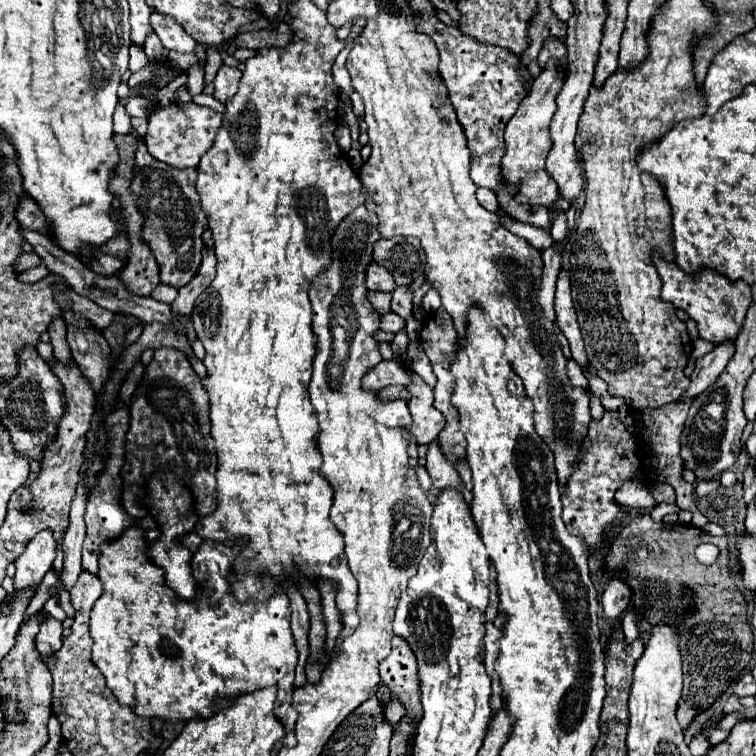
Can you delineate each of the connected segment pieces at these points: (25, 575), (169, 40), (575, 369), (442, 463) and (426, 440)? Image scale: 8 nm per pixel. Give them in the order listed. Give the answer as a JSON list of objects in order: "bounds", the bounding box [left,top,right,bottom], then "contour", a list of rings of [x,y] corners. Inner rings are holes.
[{"bounds":[14,530,56,592],"contour":[[[44,530],[36,534],[30,540],[26,552],[14,562],[16,564],[14,592],[22,592],[26,588],[36,590],[44,574],[52,568],[54,558],[56,558],[56,542],[52,538],[52,532]]]},{"bounds":[150,12,196,54],"contour":[[[152,12],[150,24],[152,24],[154,32],[158,34],[158,38],[162,40],[162,44],[168,50],[178,50],[178,52],[194,54],[196,42],[184,32],[184,28],[180,28],[180,24],[172,16],[162,16],[158,12]]]},{"bounds":[568,360,590,392],"contour":[[[570,360],[570,362],[568,362],[568,378],[570,378],[572,386],[580,386],[580,388],[584,388],[586,392],[590,392],[590,386],[588,386],[588,378],[584,376],[582,368],[580,368],[580,366],[578,366],[574,360]]]},{"bounds":[426,442,460,488],"contour":[[[436,442],[430,444],[428,456],[426,456],[426,470],[432,478],[432,484],[436,488],[460,488],[460,476],[456,472],[456,468],[444,458],[440,446]]]},{"bounds":[408,372,446,444],"contour":[[[410,372],[410,376],[412,376],[412,384],[408,386],[408,392],[410,392],[408,408],[414,418],[410,432],[418,444],[430,444],[432,440],[436,440],[446,420],[442,412],[432,406],[432,388],[414,372]]]}]

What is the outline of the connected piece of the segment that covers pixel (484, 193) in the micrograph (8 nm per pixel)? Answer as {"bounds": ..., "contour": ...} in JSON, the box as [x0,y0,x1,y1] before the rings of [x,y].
{"bounds":[476,188,498,212],"contour":[[[478,188],[476,196],[478,196],[478,202],[480,202],[486,210],[490,210],[490,212],[496,212],[496,210],[498,210],[498,200],[496,200],[496,194],[494,194],[492,190]]]}

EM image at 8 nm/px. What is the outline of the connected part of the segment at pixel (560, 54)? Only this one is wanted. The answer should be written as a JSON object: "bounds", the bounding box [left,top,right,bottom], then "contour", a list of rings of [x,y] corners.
{"bounds":[538,36,566,66],"contour":[[[550,36],[544,42],[544,48],[540,50],[540,56],[538,56],[540,66],[544,66],[550,58],[560,58],[562,62],[566,62],[566,44],[562,40],[556,40],[554,36]]]}

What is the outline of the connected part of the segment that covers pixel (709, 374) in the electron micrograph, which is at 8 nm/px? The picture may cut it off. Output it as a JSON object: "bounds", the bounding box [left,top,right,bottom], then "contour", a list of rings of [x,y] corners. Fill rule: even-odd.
{"bounds":[678,344,734,402],"contour":[[[720,344],[720,346],[714,346],[714,350],[710,354],[698,358],[694,374],[690,376],[690,386],[680,396],[678,402],[692,400],[698,394],[702,394],[708,386],[712,386],[718,380],[718,376],[722,374],[722,370],[726,368],[726,364],[732,358],[732,354],[734,354],[734,346],[732,344]]]}

